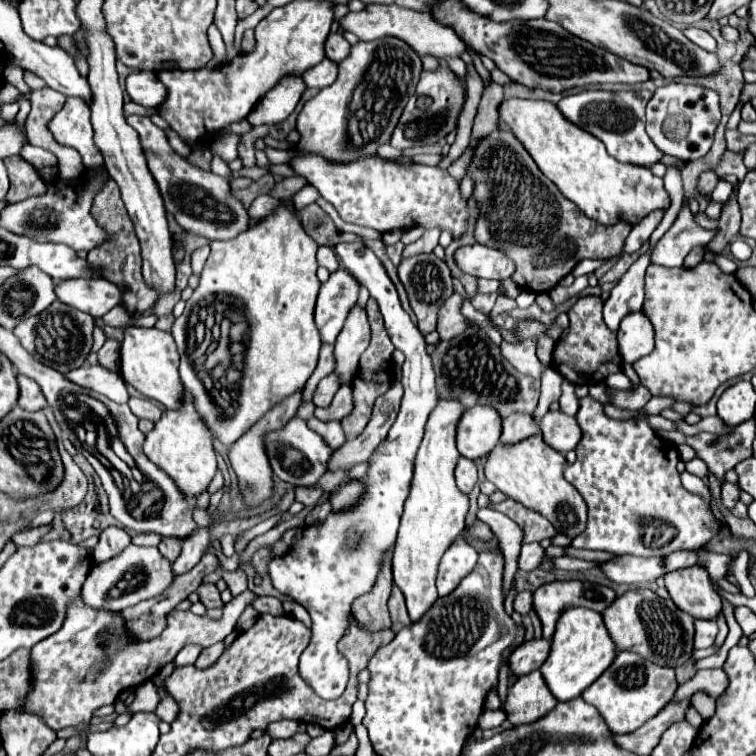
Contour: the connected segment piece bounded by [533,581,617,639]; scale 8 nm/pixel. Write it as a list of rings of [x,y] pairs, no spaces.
[[[553,581],[533,591],[533,609],[543,627],[543,639],[551,639],[555,623],[569,607],[585,605],[593,611],[603,611],[615,599],[615,591],[589,581]]]

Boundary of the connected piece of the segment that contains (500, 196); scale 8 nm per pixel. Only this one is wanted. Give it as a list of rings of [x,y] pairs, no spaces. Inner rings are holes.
[[[493,131],[487,139],[479,141],[479,145],[475,147],[473,161],[467,169],[475,179],[475,197],[481,209],[475,229],[475,239],[481,245],[507,253],[517,263],[517,271],[513,273],[511,279],[521,289],[533,293],[545,293],[553,289],[557,281],[561,281],[565,275],[569,275],[581,259],[607,259],[621,255],[631,225],[621,221],[613,227],[605,227],[595,221],[589,221],[589,217],[585,217],[569,199],[565,199],[563,193],[539,171],[531,155],[525,151],[525,147],[517,141],[513,133]]]

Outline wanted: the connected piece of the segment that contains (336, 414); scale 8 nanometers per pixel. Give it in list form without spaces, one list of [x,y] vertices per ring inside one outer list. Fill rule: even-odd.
[[[345,383],[337,391],[333,403],[327,409],[315,409],[315,417],[323,419],[323,421],[329,421],[329,419],[341,421],[353,411],[353,407],[355,407],[355,403],[353,403],[353,387],[351,387],[351,383]]]

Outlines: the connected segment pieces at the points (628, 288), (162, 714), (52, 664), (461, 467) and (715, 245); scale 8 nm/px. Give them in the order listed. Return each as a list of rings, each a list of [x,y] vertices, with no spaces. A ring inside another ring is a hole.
[[[649,253],[641,255],[631,267],[629,271],[621,277],[621,281],[613,287],[605,309],[603,309],[603,319],[605,325],[611,327],[613,333],[617,333],[619,329],[619,321],[631,313],[631,311],[641,311],[643,307],[643,277],[645,277],[645,269],[649,267]]]
[[[159,687],[159,691],[161,691],[161,703],[159,703],[155,715],[157,715],[161,721],[165,721],[165,723],[173,723],[175,717],[179,715],[179,705],[177,705],[177,701],[175,701],[171,695],[167,695],[161,687]]]
[[[245,591],[243,595],[231,599],[223,607],[221,619],[211,619],[209,615],[197,617],[191,611],[173,611],[167,617],[165,631],[153,641],[135,641],[127,635],[125,623],[119,613],[109,611],[95,611],[87,607],[83,601],[69,605],[67,619],[59,633],[47,637],[39,645],[31,649],[31,669],[33,669],[33,689],[29,691],[23,709],[31,713],[39,713],[45,723],[59,731],[65,727],[89,727],[93,713],[103,707],[111,705],[121,691],[141,685],[157,675],[175,655],[189,643],[209,647],[223,641],[231,631],[237,627],[237,619],[251,603],[255,595]],[[109,659],[109,667],[103,673],[91,671],[93,663]]]
[[[461,457],[457,467],[455,467],[455,481],[457,481],[457,487],[461,493],[471,493],[471,489],[475,487],[477,483],[477,467],[473,461]]]
[[[735,185],[731,197],[723,203],[721,219],[719,219],[719,227],[717,227],[717,235],[711,239],[711,243],[707,245],[707,249],[713,255],[721,253],[723,247],[737,235],[739,223],[741,223],[741,213],[739,213],[739,205],[737,205],[737,185]]]

